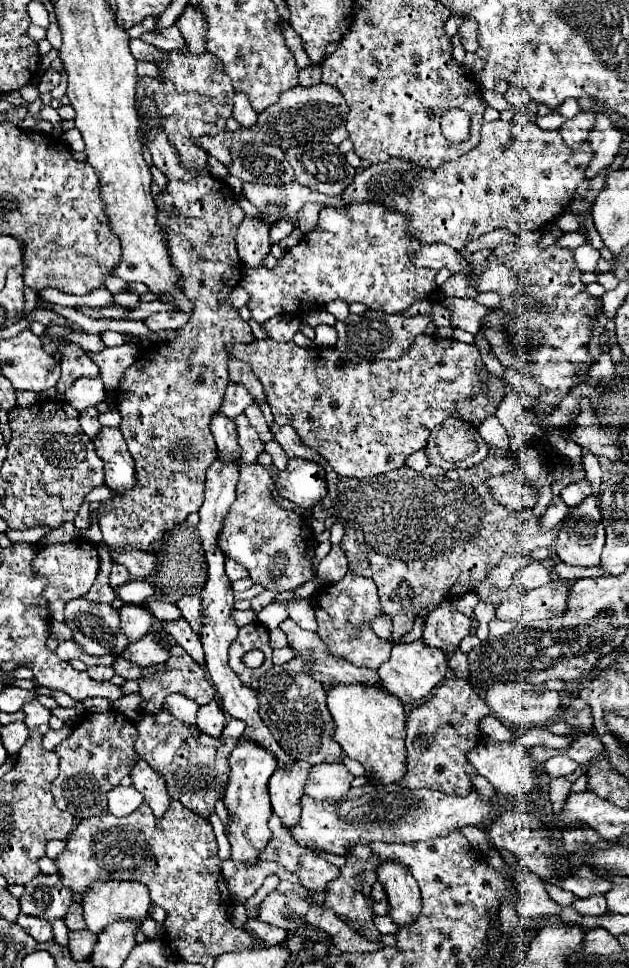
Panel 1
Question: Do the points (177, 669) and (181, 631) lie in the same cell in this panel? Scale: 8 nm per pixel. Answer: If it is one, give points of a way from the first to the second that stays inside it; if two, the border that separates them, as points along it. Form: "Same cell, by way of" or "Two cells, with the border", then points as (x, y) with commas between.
Two cells, with the border (168, 639), (173, 640), (175, 644), (181, 645), (190, 654), (190, 657), (192, 657), (192, 659), (196, 661), (196, 663), (204, 665)

